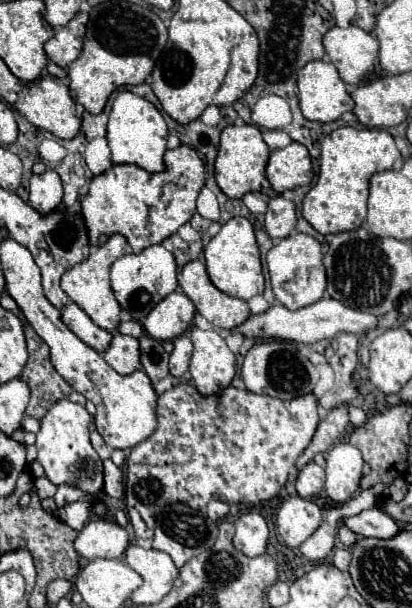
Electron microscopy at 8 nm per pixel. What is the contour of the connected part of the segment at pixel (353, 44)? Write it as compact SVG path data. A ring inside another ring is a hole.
M355 25L331 27L323 37L323 46L345 83L359 83L365 73L373 71L379 51L379 41Z

